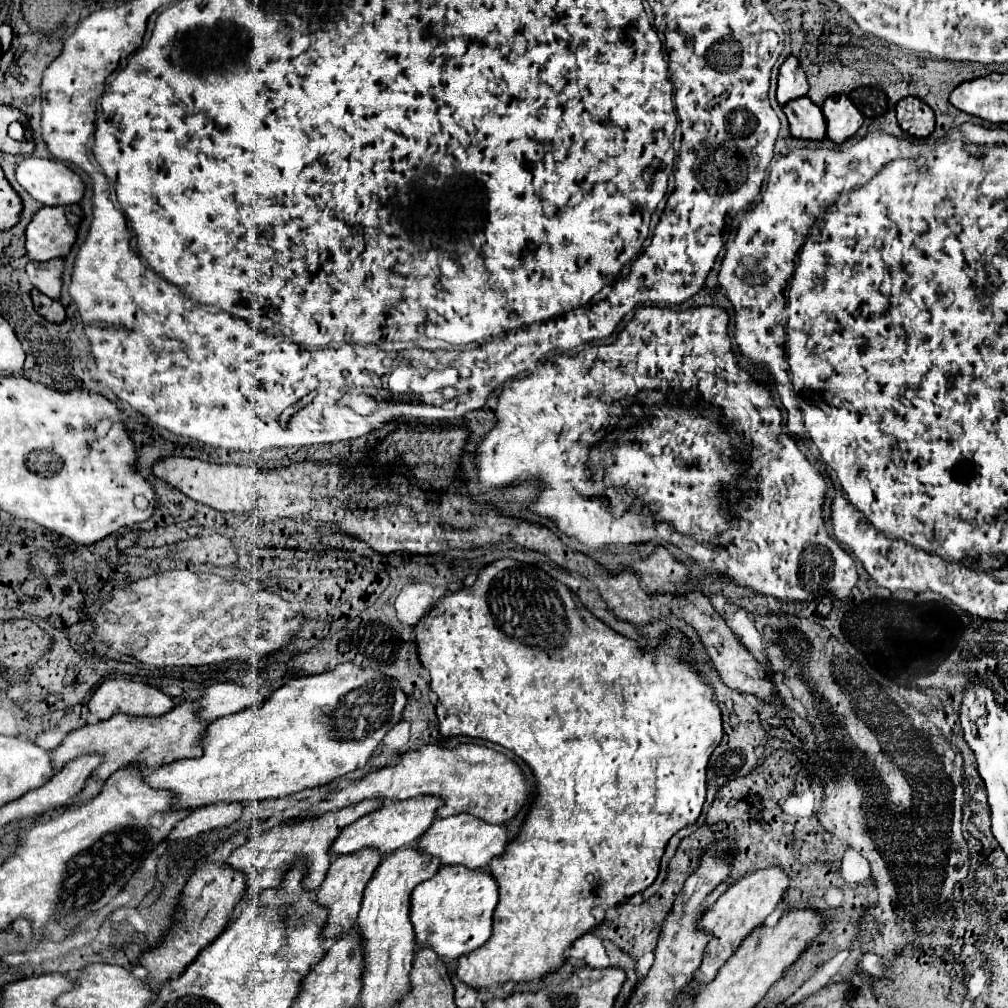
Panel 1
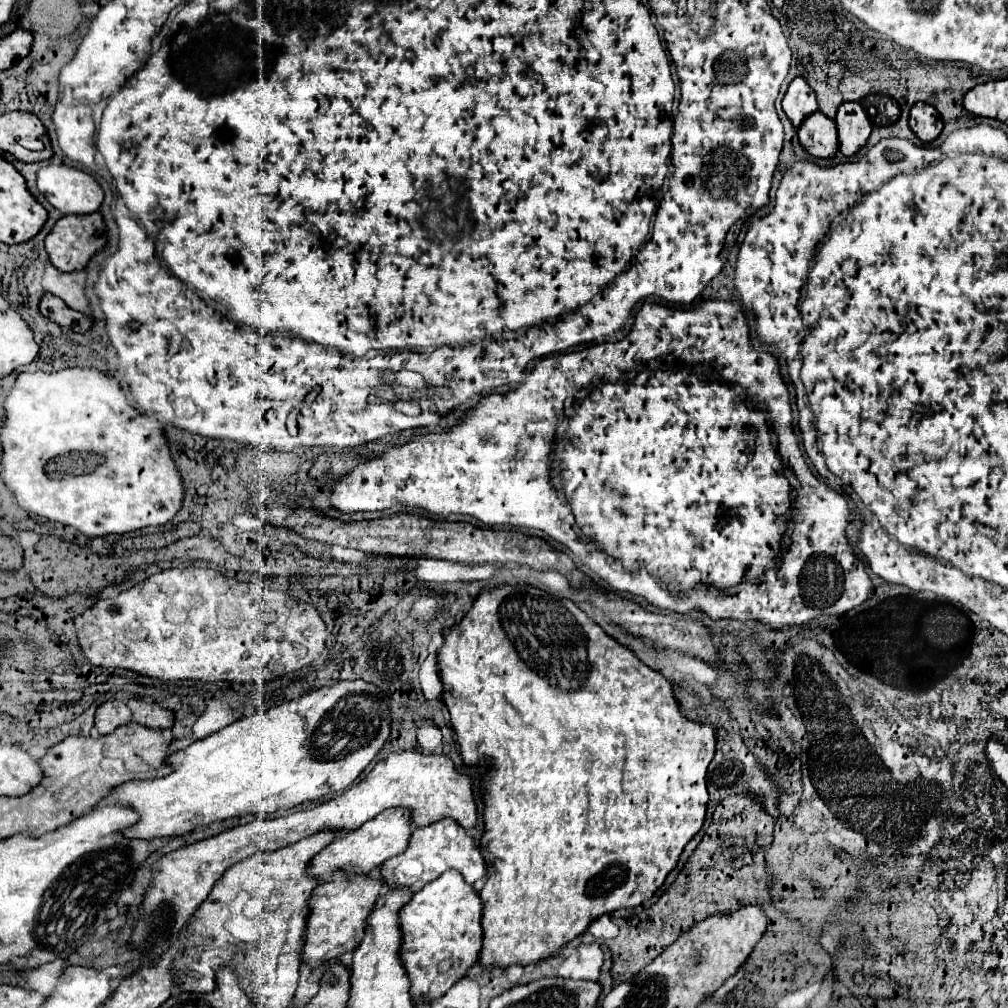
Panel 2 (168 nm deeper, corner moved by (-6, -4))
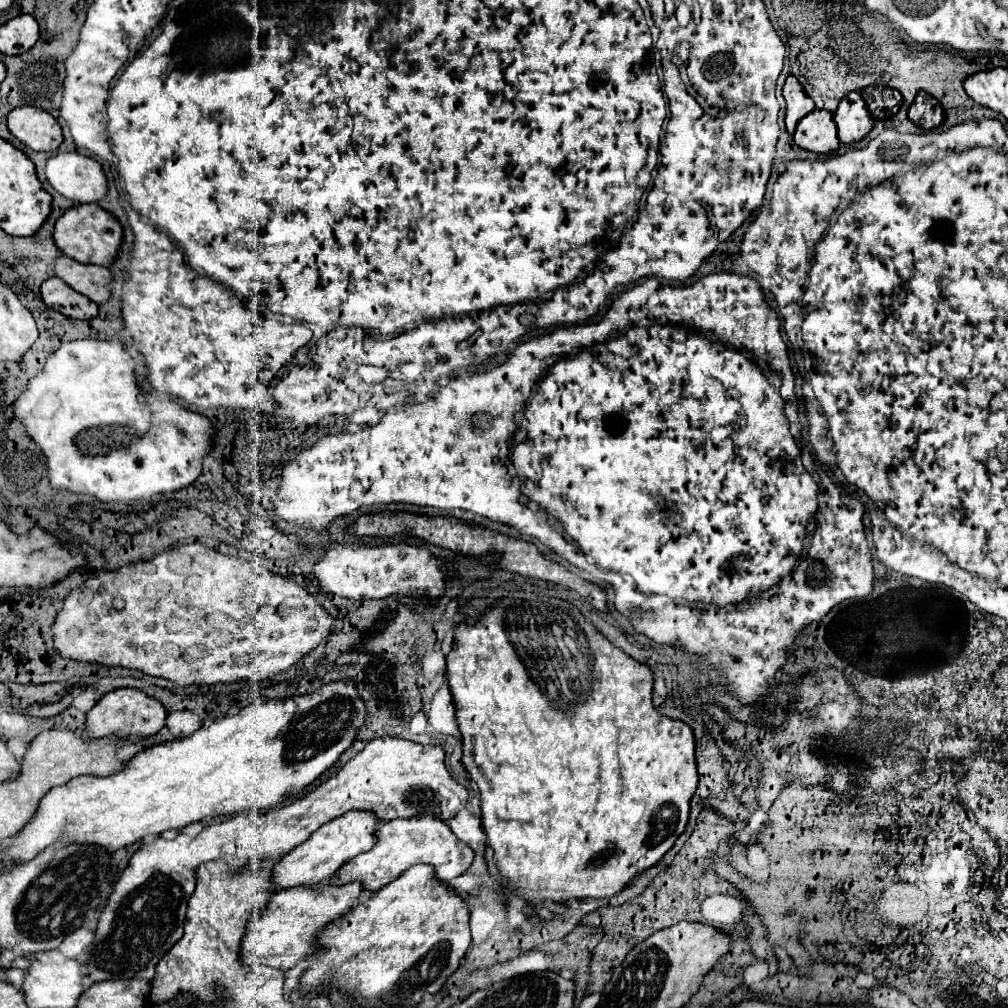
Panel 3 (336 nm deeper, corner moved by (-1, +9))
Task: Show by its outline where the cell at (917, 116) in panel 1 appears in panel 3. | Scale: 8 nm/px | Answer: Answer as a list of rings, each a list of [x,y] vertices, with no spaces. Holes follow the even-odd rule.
[[[921,91],[917,95],[915,103],[909,109],[909,119],[921,129],[935,129],[935,127],[939,127],[943,117],[945,117],[945,109],[941,107],[941,103],[935,97],[927,95],[925,91]]]

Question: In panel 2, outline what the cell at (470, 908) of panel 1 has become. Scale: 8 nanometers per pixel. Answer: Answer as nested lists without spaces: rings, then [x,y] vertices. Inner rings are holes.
[[[448,870],[444,872],[440,878],[436,878],[434,882],[426,884],[420,892],[414,894],[414,898],[400,910],[400,918],[402,918],[402,960],[406,964],[406,972],[410,976],[412,982],[412,996],[414,1002],[418,1002],[418,996],[422,992],[424,1000],[436,1000],[442,994],[446,994],[470,968],[472,964],[478,960],[478,954],[482,950],[482,898],[478,896],[478,892],[474,890],[474,886],[470,886],[468,882],[462,882],[462,876],[456,874],[456,870]]]

